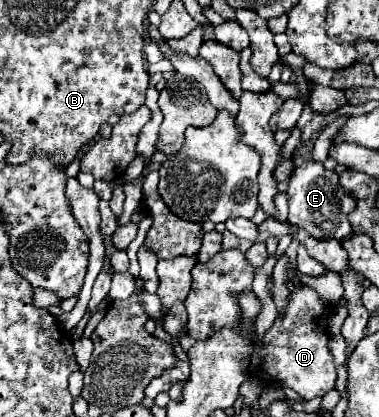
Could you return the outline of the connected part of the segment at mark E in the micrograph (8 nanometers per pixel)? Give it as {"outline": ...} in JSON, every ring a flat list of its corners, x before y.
{"outline":[[306,161,296,167,294,175,290,177,290,187,286,191,290,215,288,223,306,229,312,237,326,239,346,239,352,233,352,225,348,223,348,215,356,209,356,199,340,187,340,175,334,169,326,169,318,161]]}

